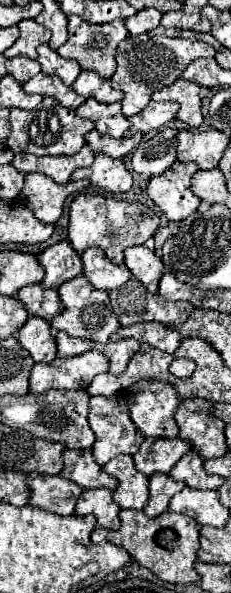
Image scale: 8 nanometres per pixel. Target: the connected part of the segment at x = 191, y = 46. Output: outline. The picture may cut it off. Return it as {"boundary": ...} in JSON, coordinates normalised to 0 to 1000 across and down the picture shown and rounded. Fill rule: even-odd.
{"boundary":[[[563,61],[545,64],[511,81],[511,118],[485,128],[485,148],[528,152],[528,192],[545,199],[597,192],[658,165],[667,152],[693,152],[710,145],[753,142],[805,111],[840,105],[848,98],[926,98],[926,81],[892,71],[848,67],[797,67],[797,64],[719,64],[719,61]]]}

